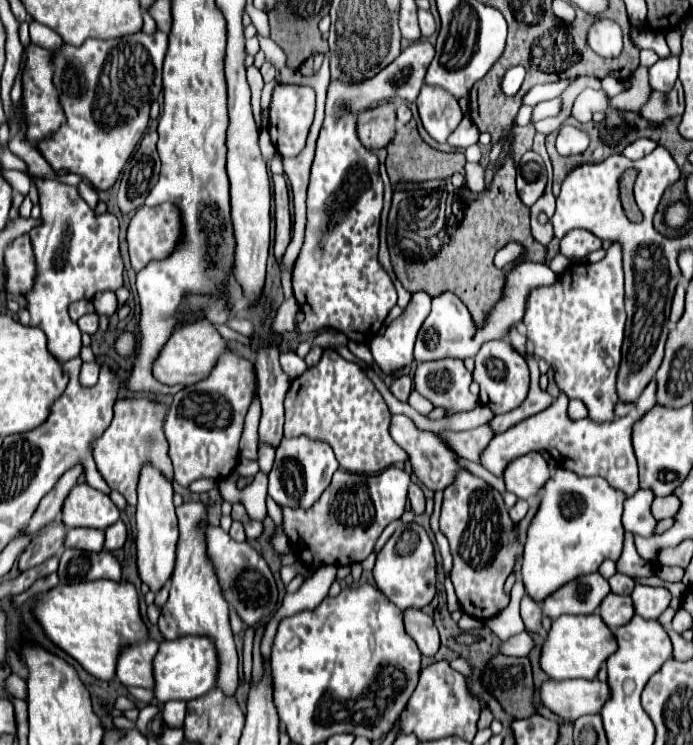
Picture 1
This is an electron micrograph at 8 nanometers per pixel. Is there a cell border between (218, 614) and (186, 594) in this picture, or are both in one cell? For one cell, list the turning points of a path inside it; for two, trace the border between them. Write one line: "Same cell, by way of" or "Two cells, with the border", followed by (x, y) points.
Same cell, by way of (218, 613)

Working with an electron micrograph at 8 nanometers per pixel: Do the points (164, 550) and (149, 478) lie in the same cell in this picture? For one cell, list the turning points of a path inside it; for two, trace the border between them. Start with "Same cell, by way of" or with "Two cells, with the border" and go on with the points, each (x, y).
Same cell, by way of (155, 514)

